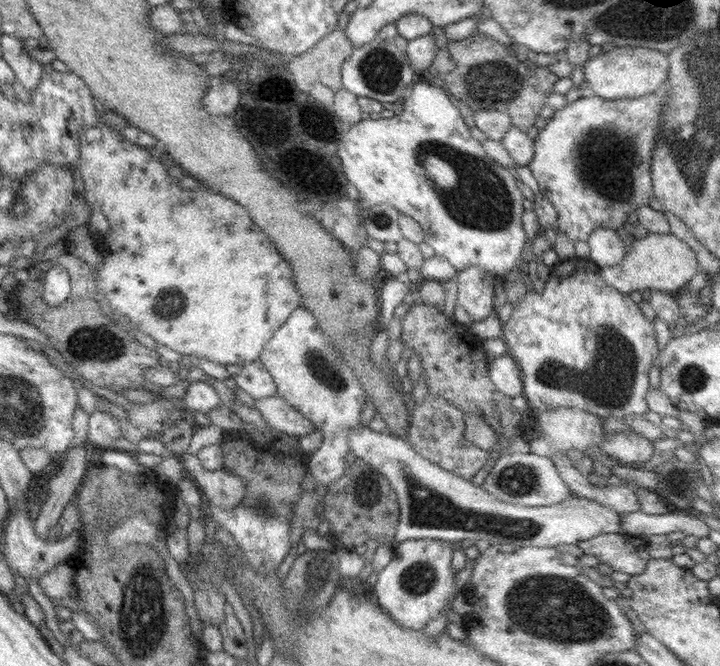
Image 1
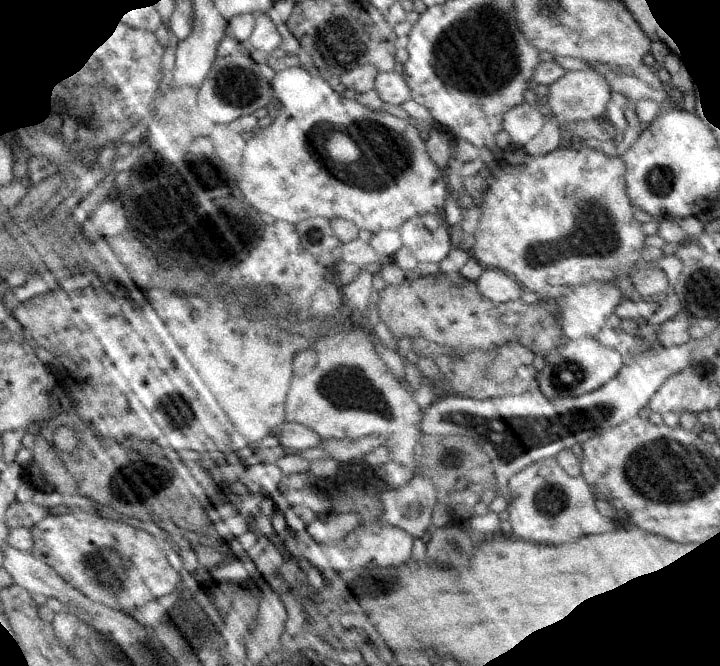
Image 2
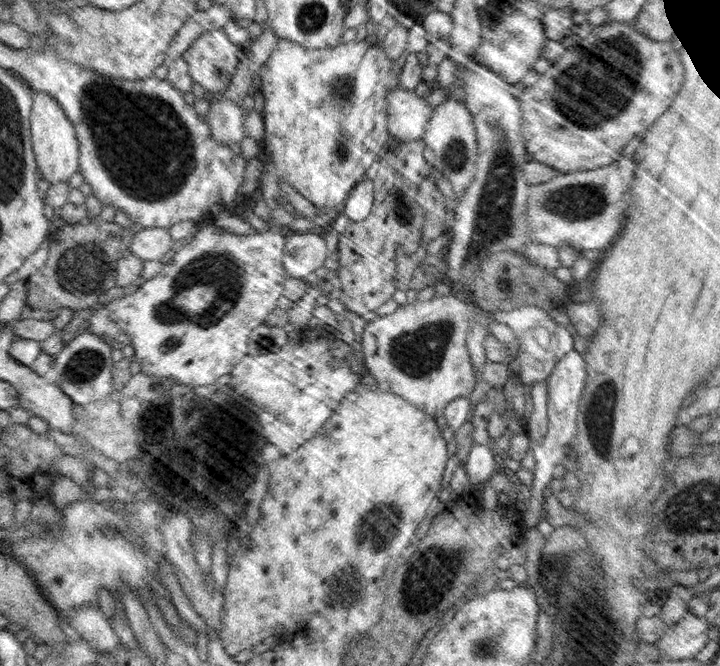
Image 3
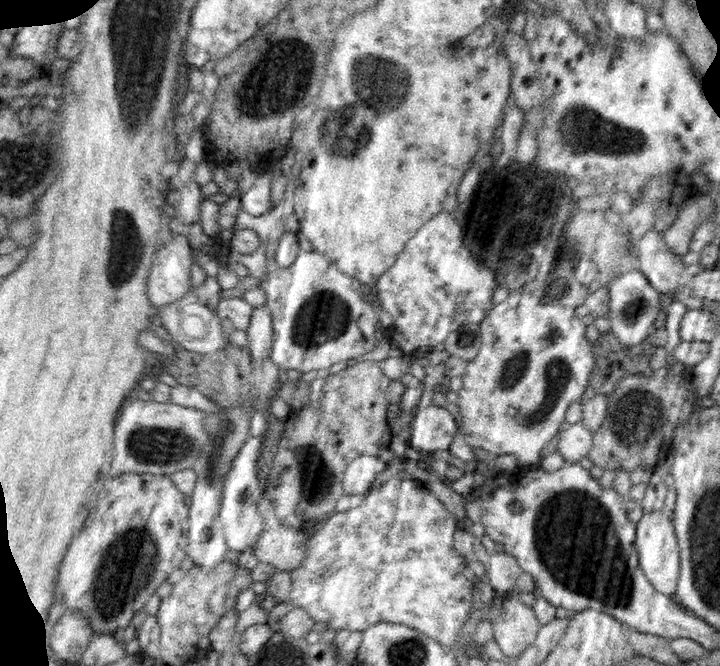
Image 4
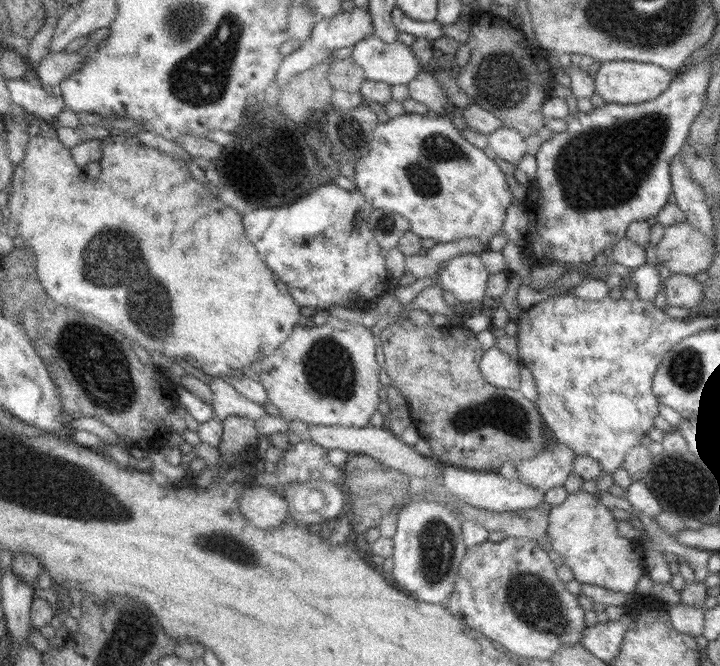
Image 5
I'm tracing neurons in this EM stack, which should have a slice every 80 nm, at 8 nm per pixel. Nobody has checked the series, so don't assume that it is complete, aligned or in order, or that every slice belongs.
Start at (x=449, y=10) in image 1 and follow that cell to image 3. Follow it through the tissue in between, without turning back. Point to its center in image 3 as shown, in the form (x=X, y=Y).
(x=42, y=397)

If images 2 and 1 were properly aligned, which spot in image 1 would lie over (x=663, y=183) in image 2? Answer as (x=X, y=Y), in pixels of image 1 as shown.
(x=691, y=382)

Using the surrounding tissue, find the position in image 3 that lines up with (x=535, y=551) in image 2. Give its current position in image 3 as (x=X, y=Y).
(x=634, y=237)

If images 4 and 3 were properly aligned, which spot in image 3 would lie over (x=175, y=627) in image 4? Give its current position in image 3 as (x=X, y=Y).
(x=523, y=32)

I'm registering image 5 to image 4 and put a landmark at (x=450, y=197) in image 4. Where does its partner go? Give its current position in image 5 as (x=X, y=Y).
(x=233, y=212)

